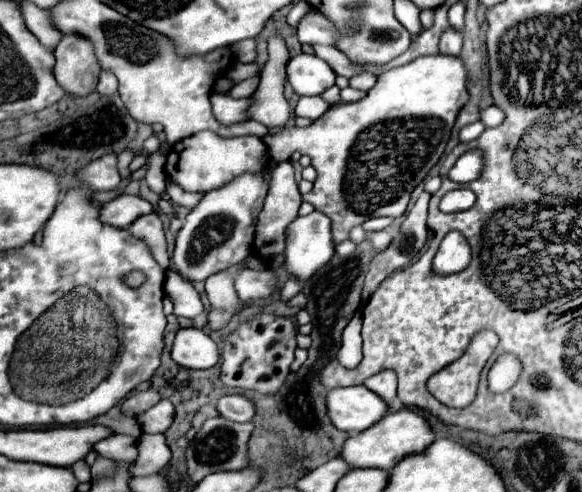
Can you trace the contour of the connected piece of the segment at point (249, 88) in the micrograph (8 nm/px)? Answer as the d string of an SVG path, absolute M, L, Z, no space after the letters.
M254 76L240 83L235 84L229 94L235 99L250 97L256 90L259 84L259 76Z

